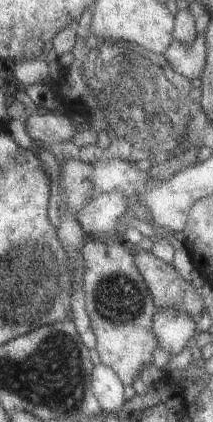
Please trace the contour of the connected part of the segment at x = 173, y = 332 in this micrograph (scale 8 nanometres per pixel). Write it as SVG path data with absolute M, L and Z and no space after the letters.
M158 309L152 317L152 333L158 347L172 357L178 355L194 333L194 319L186 313L178 313L174 309Z

